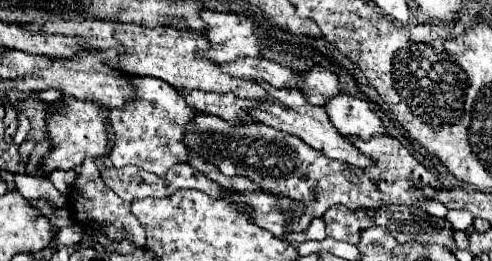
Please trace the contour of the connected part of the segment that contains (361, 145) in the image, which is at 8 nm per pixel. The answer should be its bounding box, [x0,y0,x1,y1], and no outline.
[187,114,443,232]

